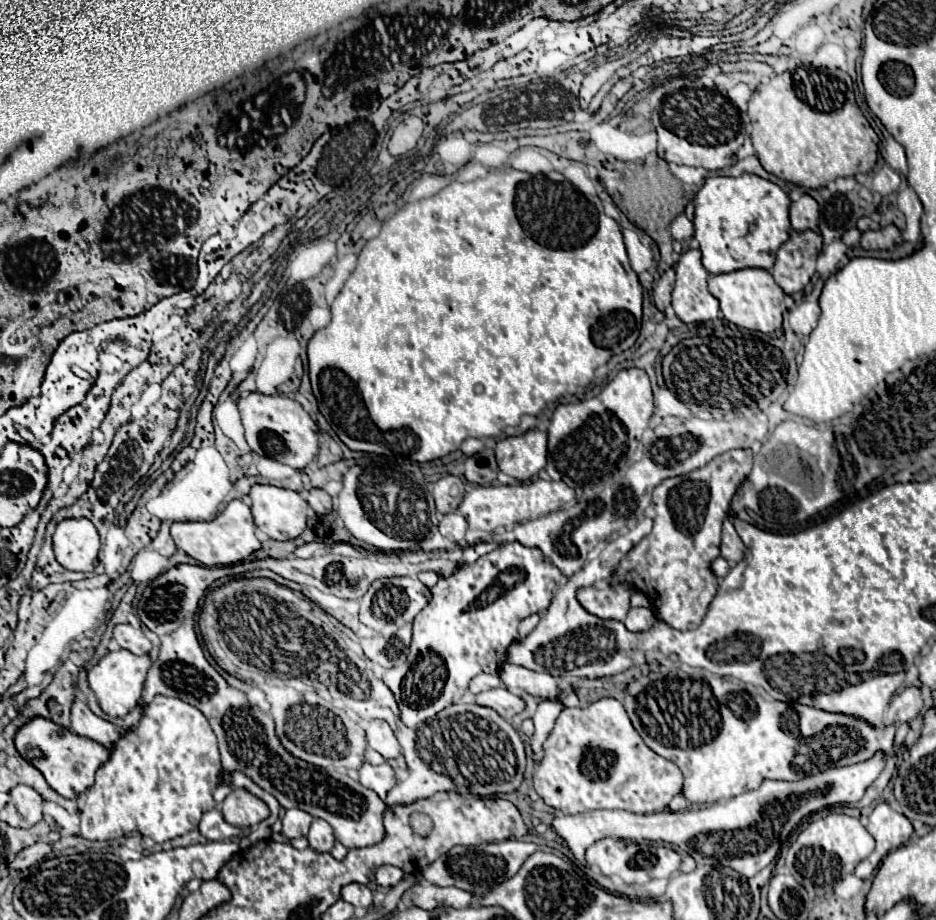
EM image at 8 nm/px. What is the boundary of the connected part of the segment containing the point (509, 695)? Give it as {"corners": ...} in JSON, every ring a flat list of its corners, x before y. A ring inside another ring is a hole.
{"corners":[[493,688,493,690,481,692,475,696,475,702,497,710,507,722,511,722,511,718,525,708,525,700,507,688]]}

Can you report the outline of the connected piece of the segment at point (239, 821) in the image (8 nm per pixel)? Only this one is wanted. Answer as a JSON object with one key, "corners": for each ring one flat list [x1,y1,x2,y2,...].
{"corners":[[233,788,233,792,223,800,221,814,225,822,237,828,251,828,269,816,269,808,247,790]]}

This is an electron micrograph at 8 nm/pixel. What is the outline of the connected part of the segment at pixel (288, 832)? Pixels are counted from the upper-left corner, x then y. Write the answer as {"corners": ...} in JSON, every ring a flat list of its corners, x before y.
{"corners":[[291,808,285,812,283,816,283,836,287,838,301,838,309,832,309,822,313,820,311,814,299,810,299,808]]}

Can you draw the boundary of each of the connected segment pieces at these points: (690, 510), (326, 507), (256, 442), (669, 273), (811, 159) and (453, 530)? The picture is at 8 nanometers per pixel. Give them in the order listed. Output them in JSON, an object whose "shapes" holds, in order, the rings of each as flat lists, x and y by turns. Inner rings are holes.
{"shapes":[[[731,450,685,476,663,480,661,486,657,486,653,492,653,506,657,512,653,520,655,530,651,530,651,534,647,534,633,550,627,552,627,556,619,562,619,566,611,576,611,584,617,582,629,584,635,590,645,592,653,600,655,616,675,630,695,630,703,622,707,608,717,594,717,576,711,570,711,564,719,556,721,522,729,514,729,502,735,490,751,470,751,454,753,454,751,450]],[[313,488,313,490,309,490,307,494,305,494,305,500,309,502,309,506,319,514,319,516,323,516,323,514,329,514,331,512,331,496,327,494,327,492,323,492,323,490,319,490,319,488]],[[251,392,245,398,239,398,237,406,241,412,241,424,245,428,245,440,255,454,275,458,295,470,305,468,317,456,317,424,297,400,285,394,265,396,259,392]],[[673,268,665,270,661,274,661,278,653,284,653,302,655,306,663,312,667,306,671,306,671,290,673,290,673,282,675,282,675,272]],[[801,60,799,68,787,70,783,74,769,78,765,84,759,84,749,100,747,114,753,126,751,132,753,148,761,166,767,172,775,174,777,178,793,182,797,186,803,188,827,186,829,182,841,176,855,176,857,172,865,174,877,162,879,138,855,102,851,76,837,68,833,70,815,68,811,62]],[[453,512,453,514,445,514,439,522,439,532,443,536,447,536,449,540,457,542,457,544,463,544,465,540,465,532,467,532,467,522,461,514]]]}

